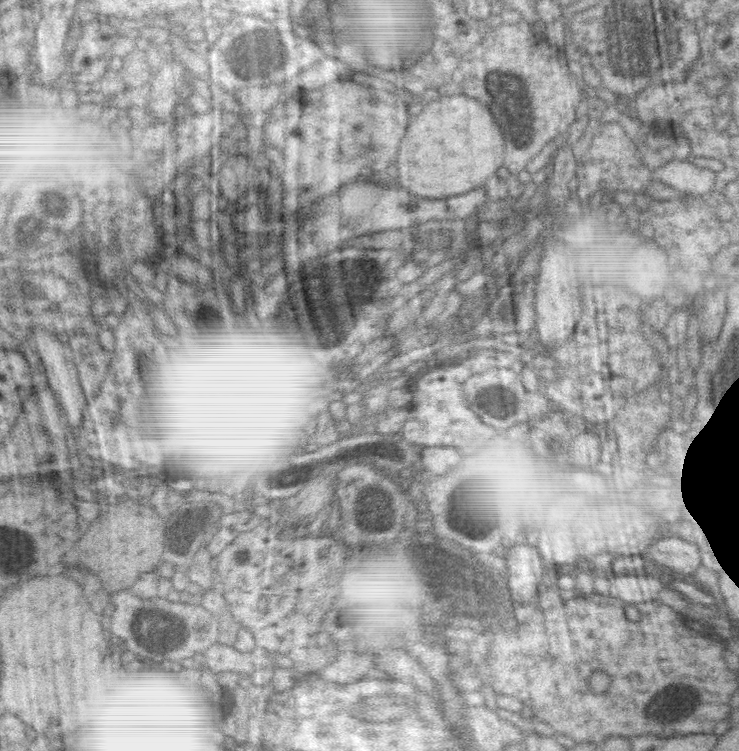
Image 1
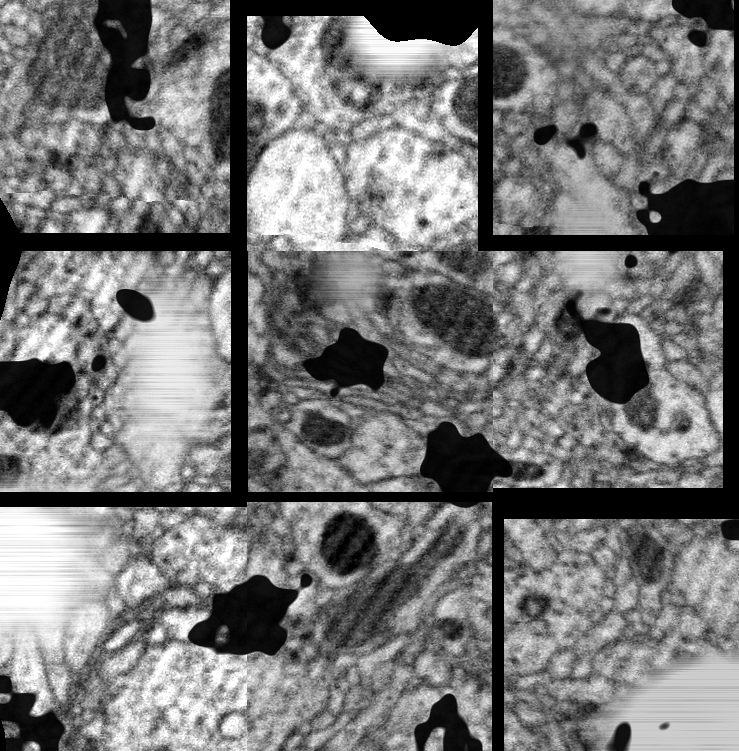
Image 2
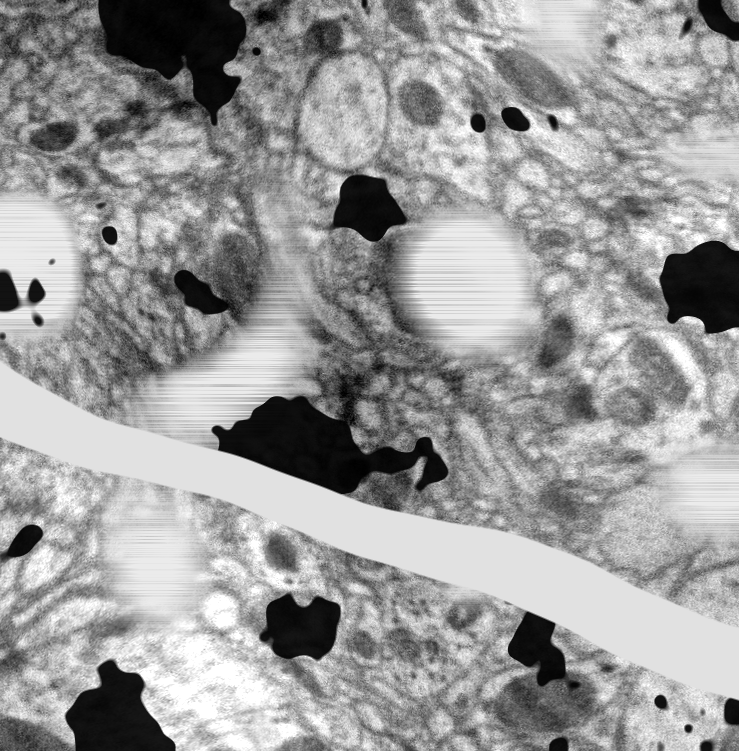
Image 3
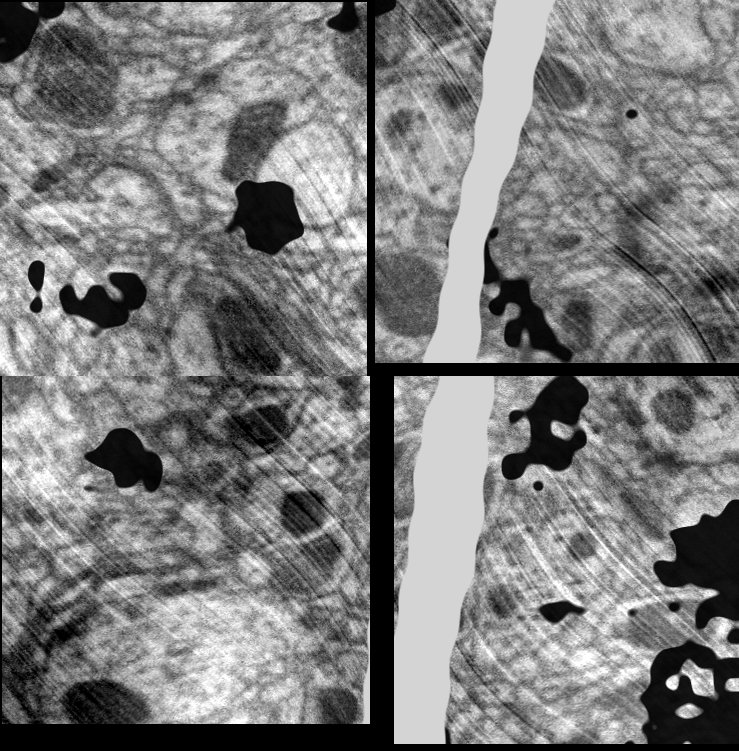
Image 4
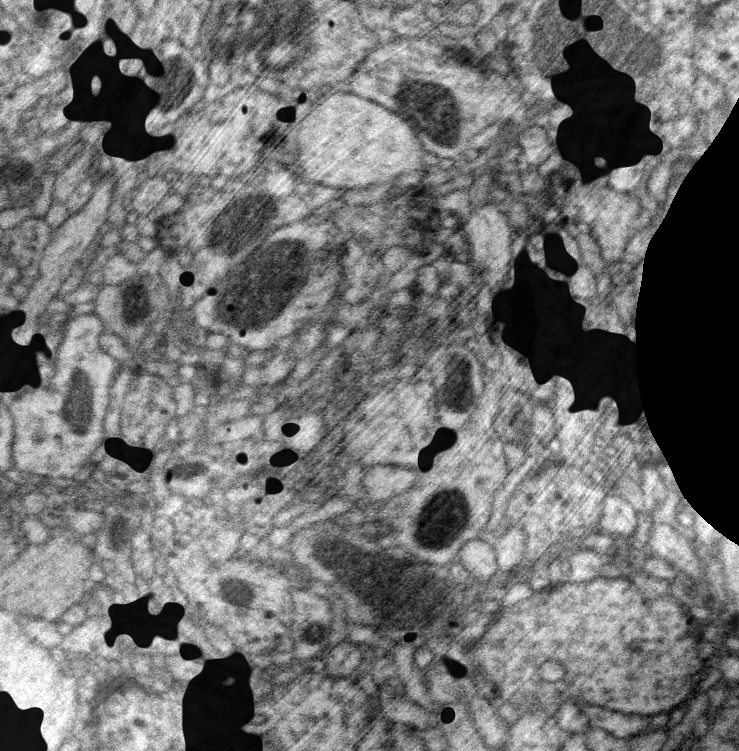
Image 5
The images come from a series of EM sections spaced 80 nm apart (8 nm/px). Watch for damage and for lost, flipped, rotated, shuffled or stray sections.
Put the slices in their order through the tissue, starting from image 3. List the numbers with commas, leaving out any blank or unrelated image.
3, 4, 1, 2, 5

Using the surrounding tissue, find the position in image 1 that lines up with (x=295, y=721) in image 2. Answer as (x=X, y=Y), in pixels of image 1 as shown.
(x=532, y=694)

